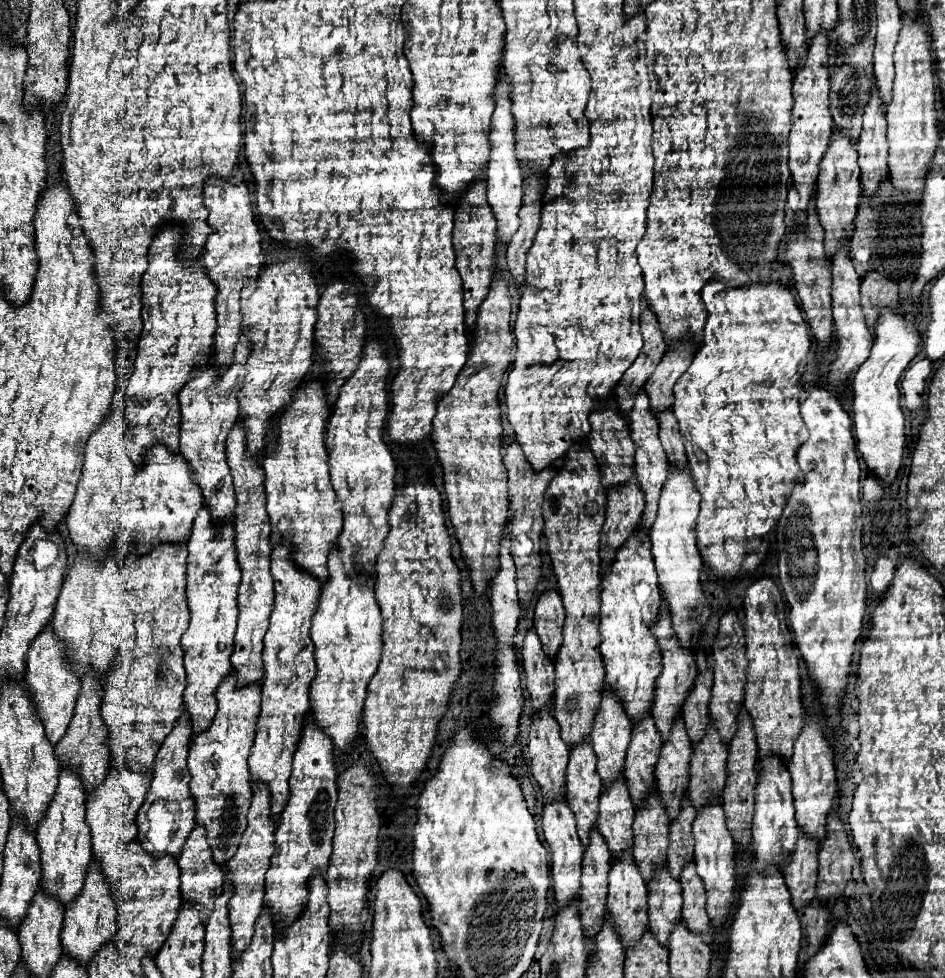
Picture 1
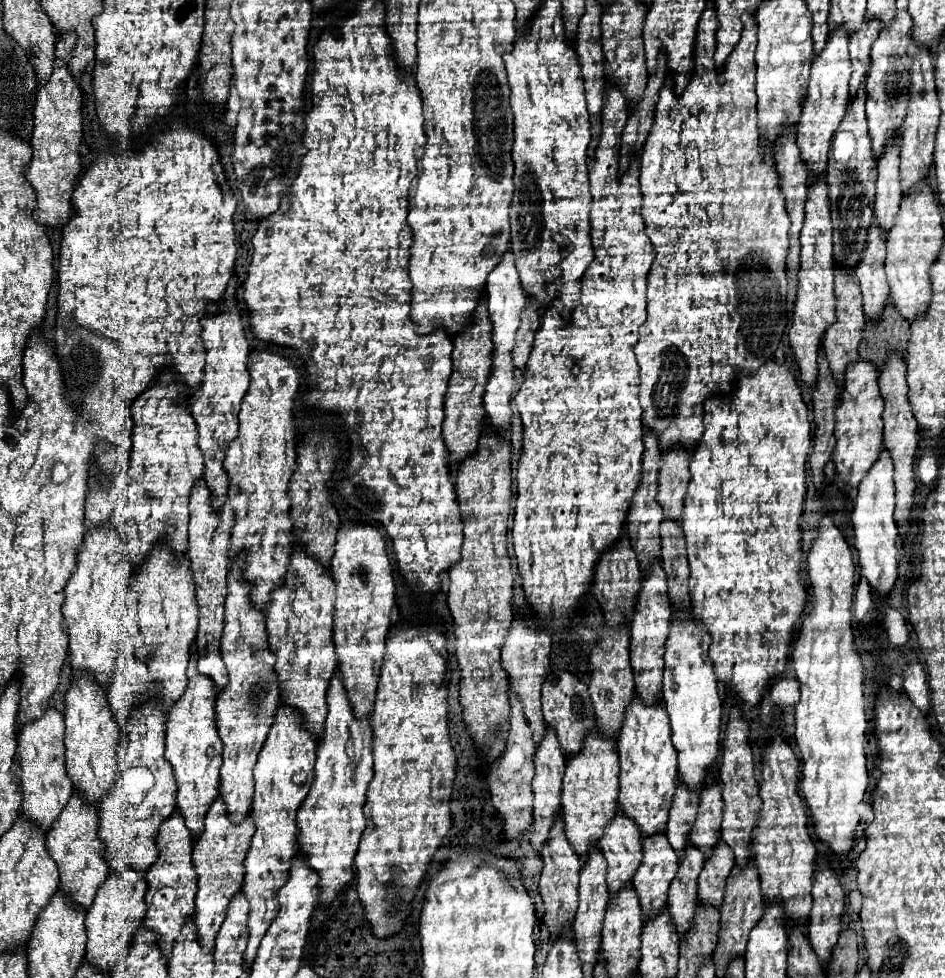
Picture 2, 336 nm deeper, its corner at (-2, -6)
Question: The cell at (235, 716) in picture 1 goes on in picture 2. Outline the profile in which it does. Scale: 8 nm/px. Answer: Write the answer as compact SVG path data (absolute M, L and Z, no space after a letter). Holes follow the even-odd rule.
M222 798L214 800L214 806L210 808L206 822L204 822L204 832L196 840L194 852L192 852L192 864L196 870L196 878L198 878L194 926L196 926L196 938L200 940L200 946L204 946L206 950L214 950L214 940L226 918L228 904L232 896L242 888L242 878L246 872L244 858L248 854L252 834L254 834L254 826L252 826L250 814L246 822L234 826L226 814L226 806Z

